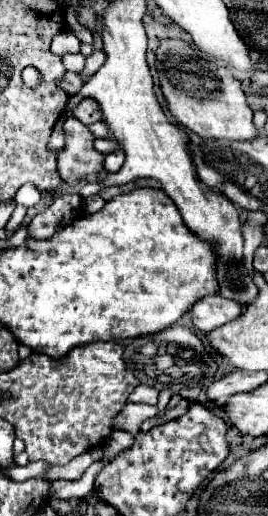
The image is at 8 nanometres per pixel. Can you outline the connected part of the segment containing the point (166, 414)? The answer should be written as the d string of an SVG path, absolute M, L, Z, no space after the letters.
M173 395L171 401L169 401L169 405L167 405L167 409L165 409L163 413L159 413L159 415L153 417L153 419L143 421L141 431L149 431L149 429L153 429L155 425L161 425L161 423L167 423L167 421L173 421L173 419L181 417L187 409L189 409L189 401L185 401L181 395Z

